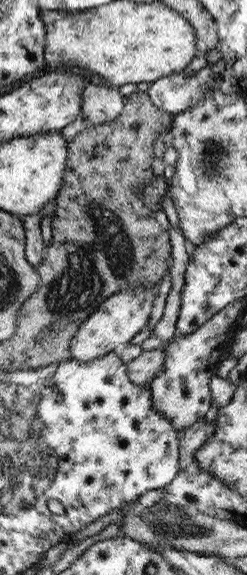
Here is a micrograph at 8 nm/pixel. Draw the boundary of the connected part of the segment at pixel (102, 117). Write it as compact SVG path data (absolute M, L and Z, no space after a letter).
M88 84L81 94L80 116L89 127L110 123L124 110L124 98L119 86Z

